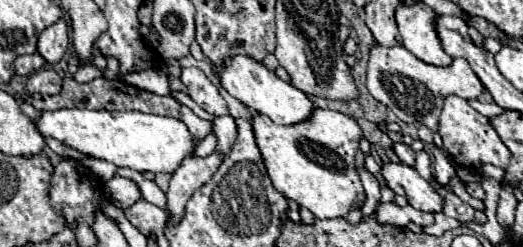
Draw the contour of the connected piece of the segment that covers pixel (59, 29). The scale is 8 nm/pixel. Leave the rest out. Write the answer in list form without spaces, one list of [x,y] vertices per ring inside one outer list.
[[[61,18],[57,20],[53,26],[45,28],[39,36],[39,44],[37,44],[37,52],[49,62],[59,62],[63,58],[63,54],[69,48],[69,26],[67,22]]]

